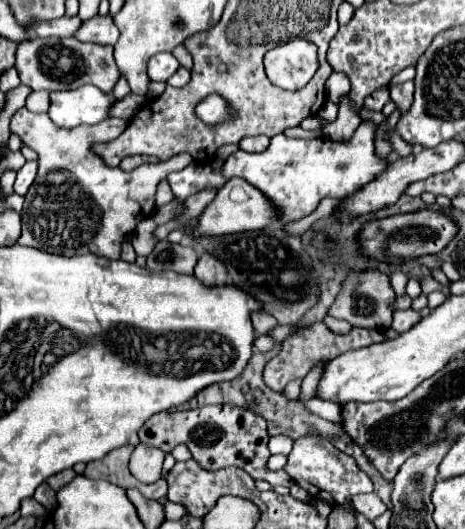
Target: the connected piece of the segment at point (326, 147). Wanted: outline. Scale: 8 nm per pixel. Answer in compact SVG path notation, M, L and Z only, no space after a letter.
M362 122L360 128L354 132L354 136L346 142L334 142L326 136L314 138L314 140L298 140L288 138L284 134L274 136L270 140L270 146L260 154L248 154L248 152L234 152L224 162L222 174L212 172L210 166L192 162L188 168L180 172L172 172L168 176L168 184L178 200L186 200L188 196L196 194L202 188L214 186L220 188L228 178L238 176L246 180L248 184L262 190L272 204L276 204L282 212L280 222L298 220L302 216L308 216L316 210L322 198L344 198L364 184L368 184L376 174L380 174L386 168L386 160L380 160L374 154L374 132L376 124Z

